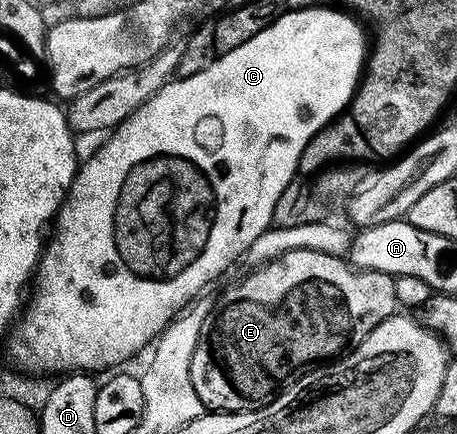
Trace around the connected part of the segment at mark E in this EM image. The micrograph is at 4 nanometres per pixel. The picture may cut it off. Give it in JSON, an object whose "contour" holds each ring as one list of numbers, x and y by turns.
{"contour":[[288,251,272,262,255,267,241,282,234,283,224,295,217,297,216,307,202,324,190,360,190,380,202,406,212,412,258,410,269,405,301,372,343,358,358,348,383,318,397,313,395,283,396,278,391,274,358,270,343,257,321,251]]}

